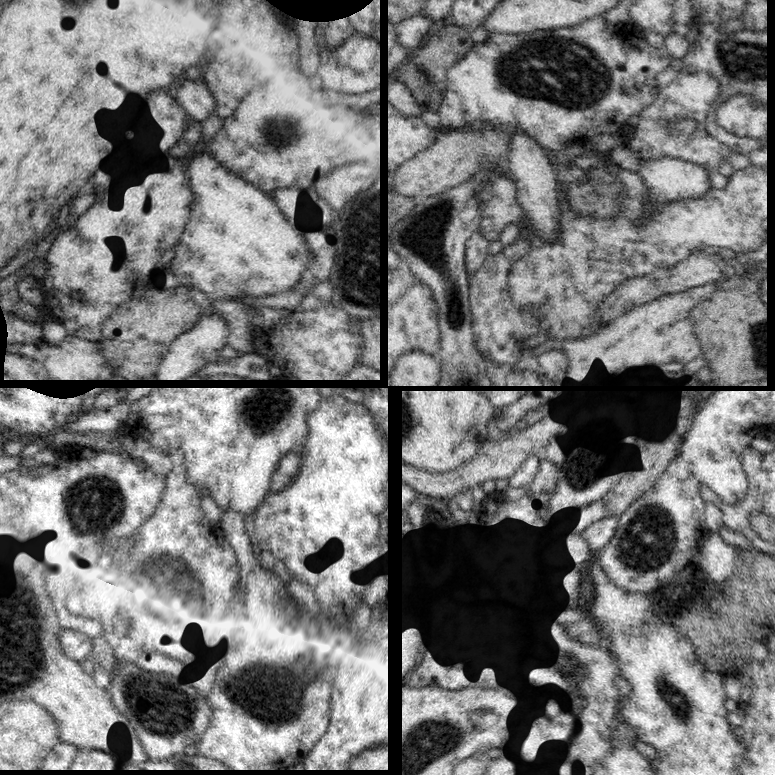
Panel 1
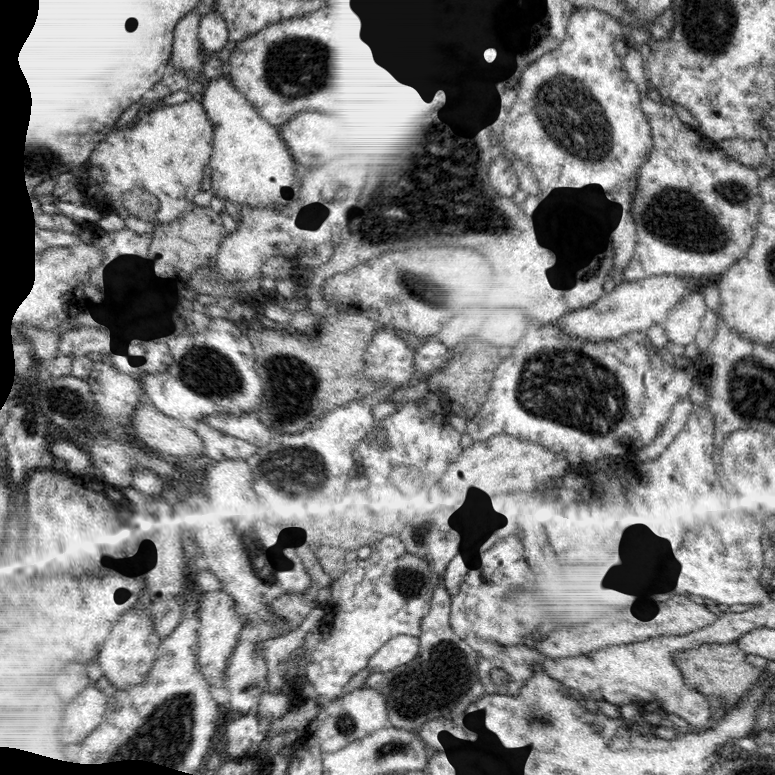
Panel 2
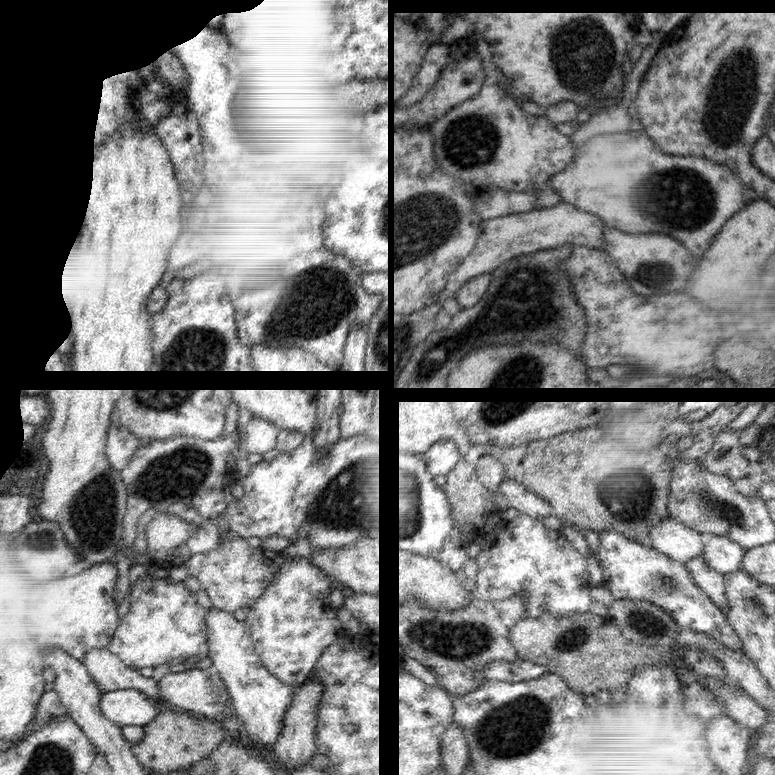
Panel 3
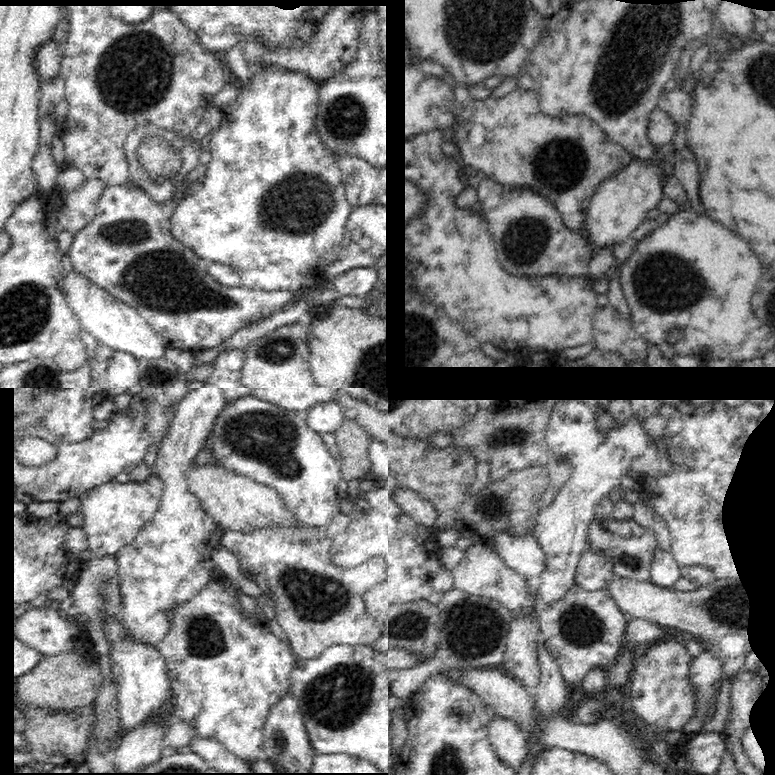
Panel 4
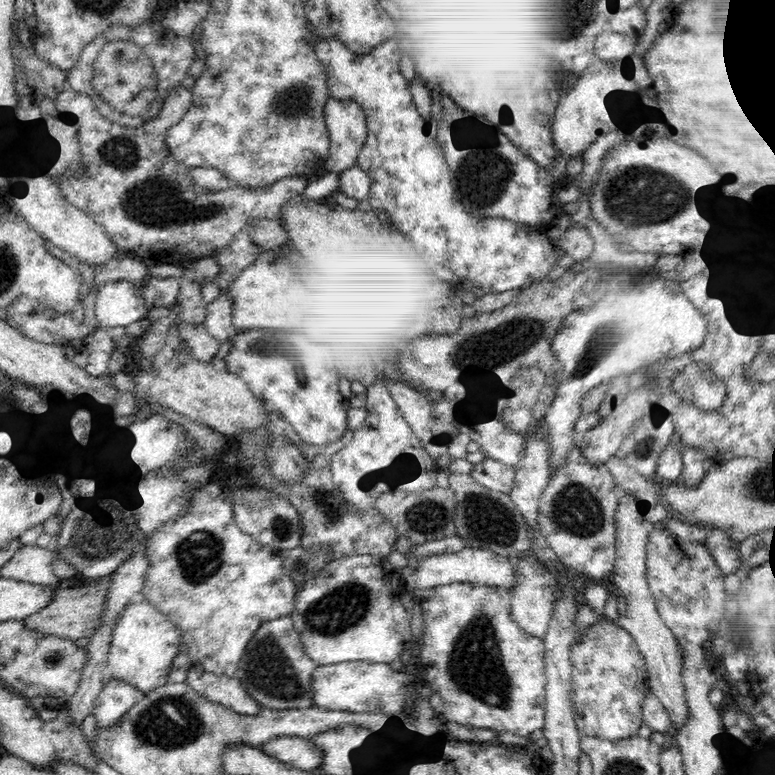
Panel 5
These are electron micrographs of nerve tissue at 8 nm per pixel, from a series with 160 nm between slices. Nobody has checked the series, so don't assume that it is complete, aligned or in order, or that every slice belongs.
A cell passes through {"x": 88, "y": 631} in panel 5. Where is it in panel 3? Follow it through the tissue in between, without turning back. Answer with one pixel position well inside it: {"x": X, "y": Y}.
{"x": 177, "y": 739}

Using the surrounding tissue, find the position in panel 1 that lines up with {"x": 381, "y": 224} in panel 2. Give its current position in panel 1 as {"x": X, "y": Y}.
{"x": 357, "y": 281}

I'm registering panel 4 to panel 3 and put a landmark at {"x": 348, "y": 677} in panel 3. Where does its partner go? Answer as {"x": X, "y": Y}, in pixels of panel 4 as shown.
{"x": 218, "y": 639}

